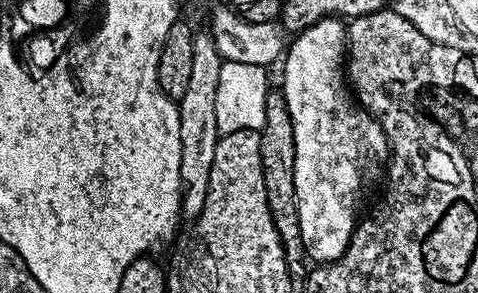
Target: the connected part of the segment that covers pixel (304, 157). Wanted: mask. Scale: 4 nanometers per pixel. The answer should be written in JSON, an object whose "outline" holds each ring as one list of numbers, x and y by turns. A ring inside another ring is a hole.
{"outline":[[326,17,296,32,283,56,284,63,285,72,281,75,279,90,285,95,291,125,295,125,295,193,299,205,299,229,306,256,317,265,330,263,343,257,353,230,357,228,361,190,380,171,382,174,390,156,389,138,381,124,358,104,347,86,347,27,340,18]]}

